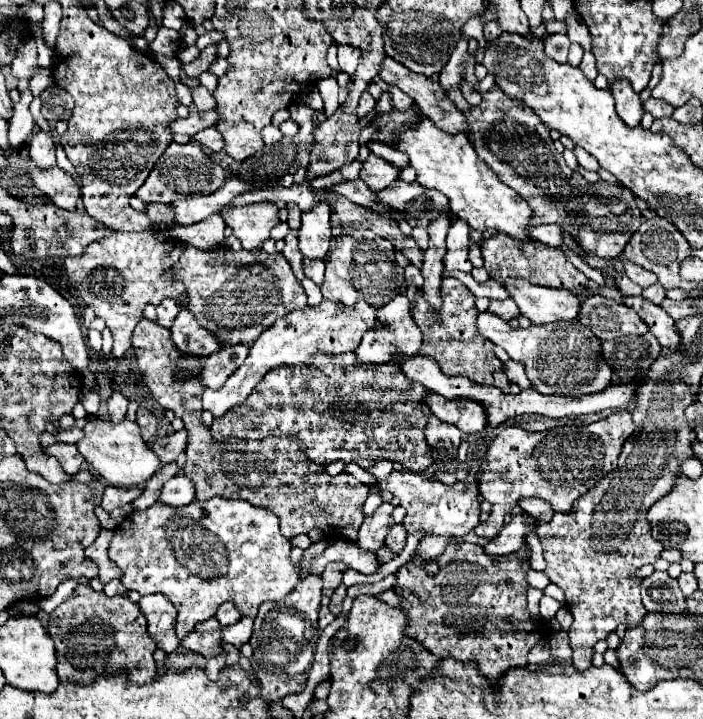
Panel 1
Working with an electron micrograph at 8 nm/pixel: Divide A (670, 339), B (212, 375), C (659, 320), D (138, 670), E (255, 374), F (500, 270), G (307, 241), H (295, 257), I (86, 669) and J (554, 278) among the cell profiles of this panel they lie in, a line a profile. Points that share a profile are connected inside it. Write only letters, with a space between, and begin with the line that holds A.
A C
B
D I
E
F J
G
H

